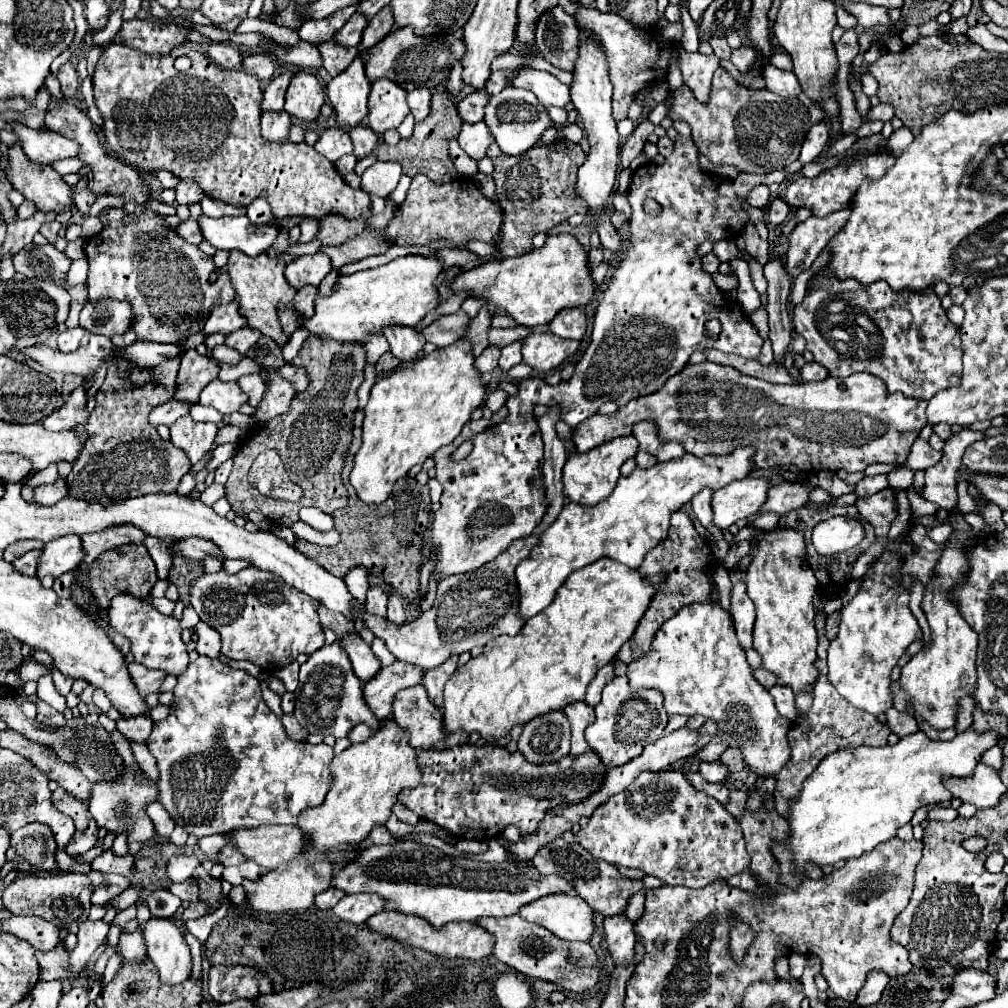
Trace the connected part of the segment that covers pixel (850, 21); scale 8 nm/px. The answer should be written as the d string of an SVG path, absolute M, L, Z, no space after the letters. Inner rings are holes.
M837 4L836 15L837 24L845 30L851 29L857 25L857 19L853 17L853 15L847 13L839 4Z

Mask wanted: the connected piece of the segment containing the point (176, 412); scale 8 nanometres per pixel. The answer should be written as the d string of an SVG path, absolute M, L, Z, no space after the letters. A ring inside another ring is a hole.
M171 399L159 407L155 407L149 415L149 421L153 425L159 425L159 423L165 423L165 425L171 425L173 421L177 421L179 417L187 415L191 409L191 403L181 403L177 399Z

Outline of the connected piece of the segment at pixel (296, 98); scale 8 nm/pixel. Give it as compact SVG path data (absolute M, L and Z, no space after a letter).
M297 73L287 89L285 111L301 121L315 121L319 117L325 91L315 75Z

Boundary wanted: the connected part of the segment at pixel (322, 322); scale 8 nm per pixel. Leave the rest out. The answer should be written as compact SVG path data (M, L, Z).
M405 255L387 265L357 271L353 275L341 275L337 279L339 291L329 297L317 297L315 315L301 321L311 335L329 337L335 341L367 343L369 333L381 331L385 325L417 325L429 311L433 311L441 295L437 291L437 279L445 271L439 255Z

